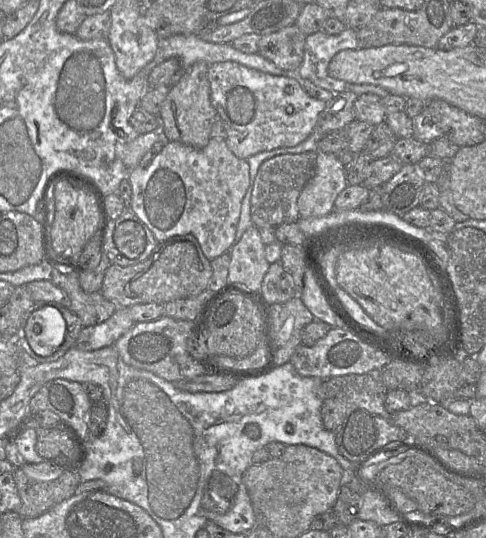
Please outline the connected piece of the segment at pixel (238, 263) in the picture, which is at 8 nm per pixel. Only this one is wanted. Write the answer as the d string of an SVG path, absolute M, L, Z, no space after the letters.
M253 225L230 250L228 282L261 293L262 281L269 266L265 245L258 228Z

